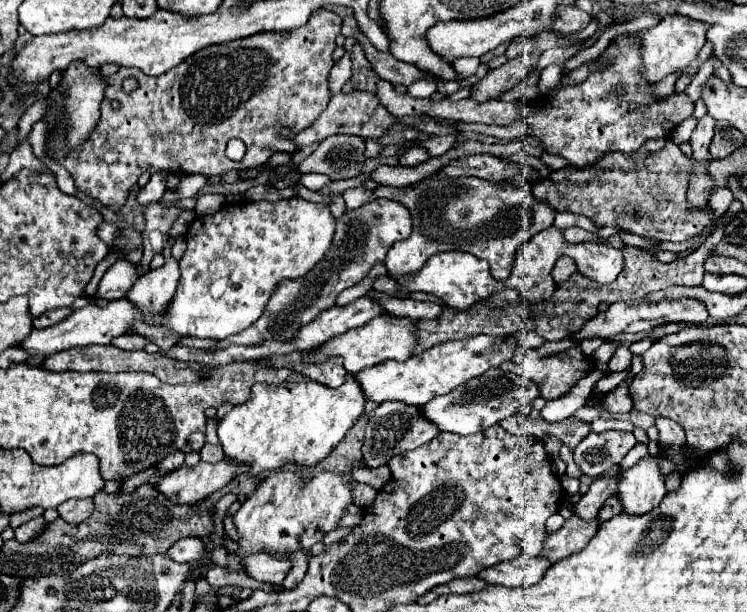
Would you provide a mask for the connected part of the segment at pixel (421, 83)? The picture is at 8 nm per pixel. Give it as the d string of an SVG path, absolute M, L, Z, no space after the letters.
M419 79L407 87L407 93L415 99L429 99L437 93L433 91L433 85L435 85L435 79Z

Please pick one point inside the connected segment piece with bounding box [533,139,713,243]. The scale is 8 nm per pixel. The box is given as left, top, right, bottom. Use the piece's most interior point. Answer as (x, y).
(649, 197)

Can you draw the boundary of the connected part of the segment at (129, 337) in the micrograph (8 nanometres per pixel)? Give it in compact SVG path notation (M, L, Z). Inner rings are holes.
M125 333L125 335L119 335L119 337L115 339L115 345L117 345L119 349L129 349L129 351L143 349L145 343L147 343L147 339L141 337L141 335L137 335L137 333Z

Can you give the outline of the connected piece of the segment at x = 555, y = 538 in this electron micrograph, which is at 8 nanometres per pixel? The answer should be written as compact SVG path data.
M573 515L565 521L565 525L557 533L551 533L545 539L545 547L539 555L547 557L551 563L565 559L565 557L581 551L589 543L589 539L597 533L599 525L601 525L601 521L597 517L591 521L585 521L585 519L581 521L581 519L575 519L575 515Z

